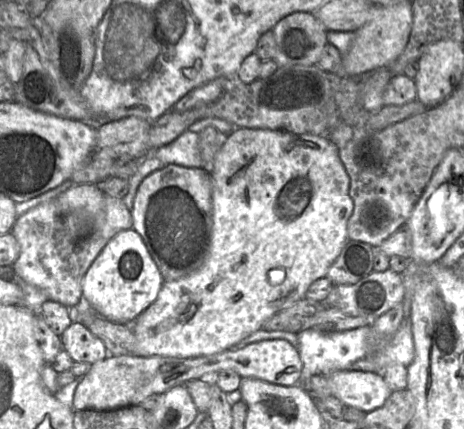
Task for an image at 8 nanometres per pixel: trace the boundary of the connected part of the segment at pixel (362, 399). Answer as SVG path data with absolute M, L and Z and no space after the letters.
M335 371L327 375L332 395L344 406L355 407L365 413L383 406L392 391L382 373L364 371Z

